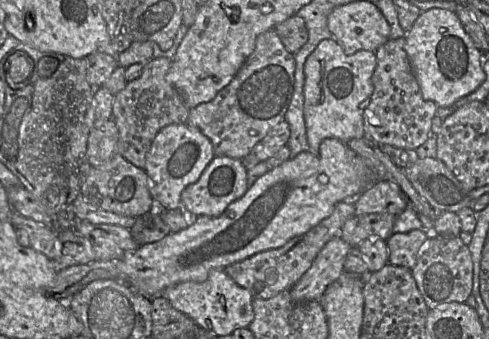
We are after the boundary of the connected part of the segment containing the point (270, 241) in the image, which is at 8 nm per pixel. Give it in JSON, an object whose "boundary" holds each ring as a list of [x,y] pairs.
{"boundary":[[[326,138],[320,144],[318,155],[304,151],[269,170],[249,186],[241,198],[231,202],[221,215],[192,217],[187,228],[171,232],[157,242],[141,245],[133,252],[126,252],[122,260],[128,267],[129,285],[152,299],[166,288],[182,282],[204,282],[213,269],[224,269],[259,252],[280,248],[330,216],[339,202],[354,200],[369,188],[367,169],[363,159],[346,143],[337,138]]]}

